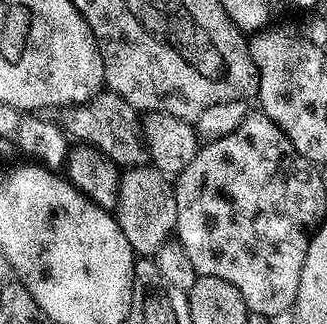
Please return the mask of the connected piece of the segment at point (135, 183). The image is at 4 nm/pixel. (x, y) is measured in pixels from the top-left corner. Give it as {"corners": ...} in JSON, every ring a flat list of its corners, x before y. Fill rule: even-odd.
{"corners":[[140,167,124,172,119,179,117,220,129,247,143,259,154,255,167,241,172,240,177,223,177,199,174,184,154,167]]}

